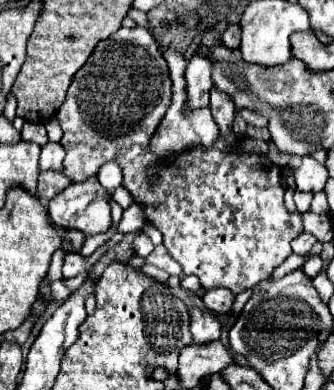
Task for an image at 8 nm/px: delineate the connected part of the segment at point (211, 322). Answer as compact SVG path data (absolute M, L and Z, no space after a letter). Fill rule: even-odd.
M191 307L189 315L191 315L191 333L195 343L207 343L207 341L219 339L221 323L215 317L215 313L211 313L209 309Z

